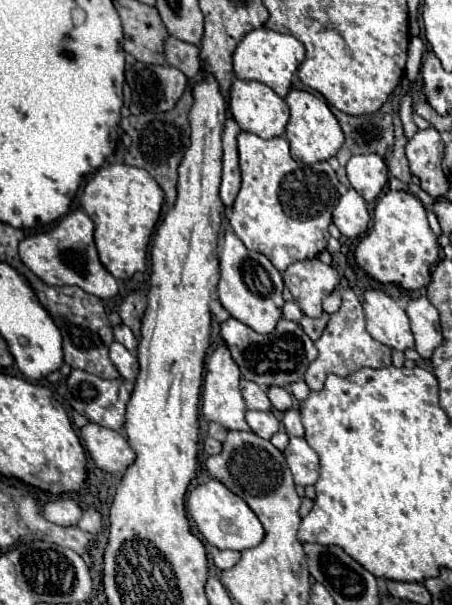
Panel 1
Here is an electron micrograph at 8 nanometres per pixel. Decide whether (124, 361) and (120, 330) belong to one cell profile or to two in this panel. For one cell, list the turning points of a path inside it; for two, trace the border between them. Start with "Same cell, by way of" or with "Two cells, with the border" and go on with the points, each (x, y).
Two cells, with the border (115, 341), (120, 342), (120, 344), (123, 344), (130, 352), (132, 352), (132, 354), (137, 355)

